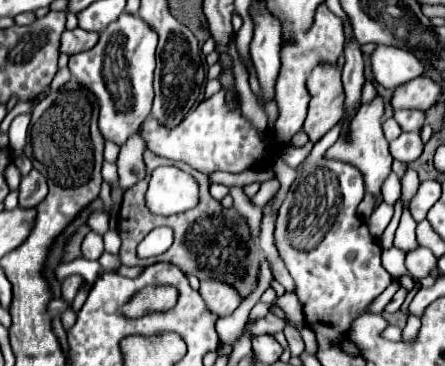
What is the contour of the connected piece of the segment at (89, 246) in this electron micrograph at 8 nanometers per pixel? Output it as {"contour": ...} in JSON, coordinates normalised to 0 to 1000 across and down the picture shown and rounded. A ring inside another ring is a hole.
{"contour":[[[202,637],[193,642],[193,653],[184,658],[184,697],[189,708],[202,708],[202,713],[220,713],[225,697],[234,691],[234,664],[229,664],[229,648],[220,637]]]}

